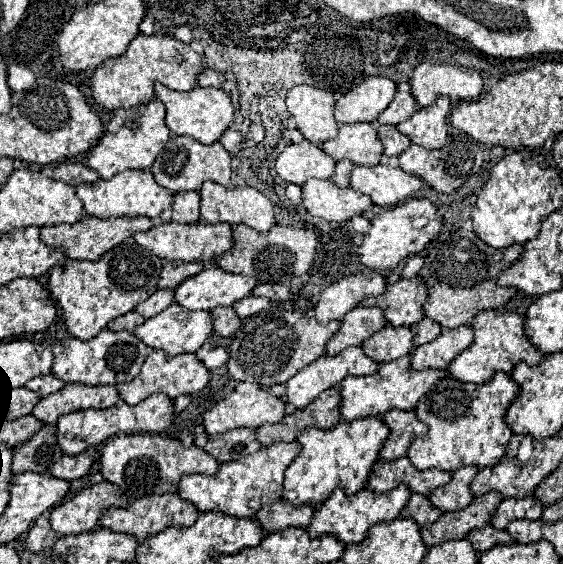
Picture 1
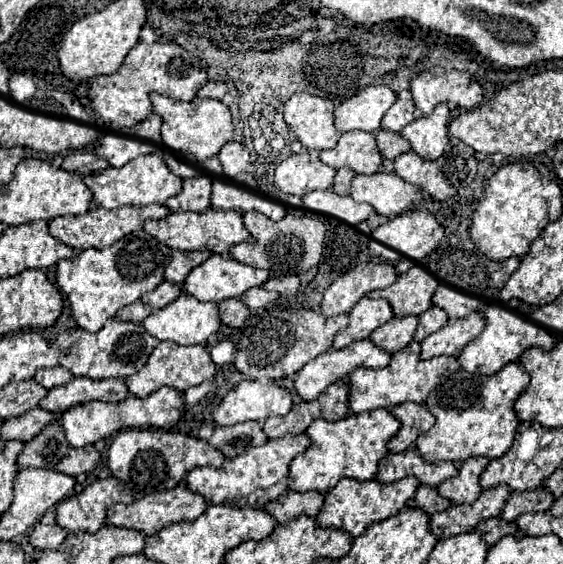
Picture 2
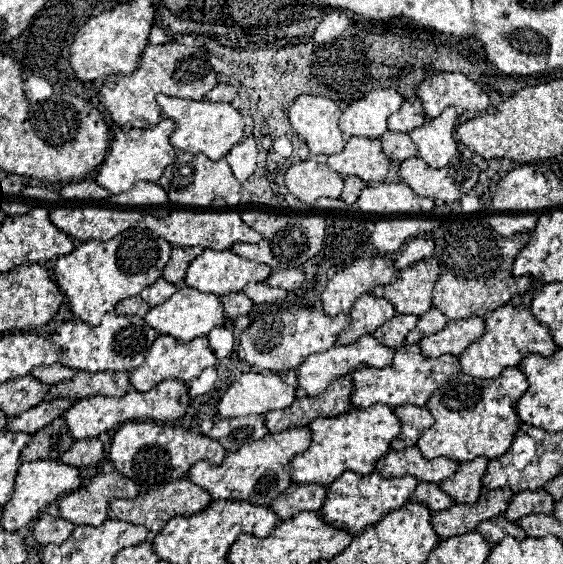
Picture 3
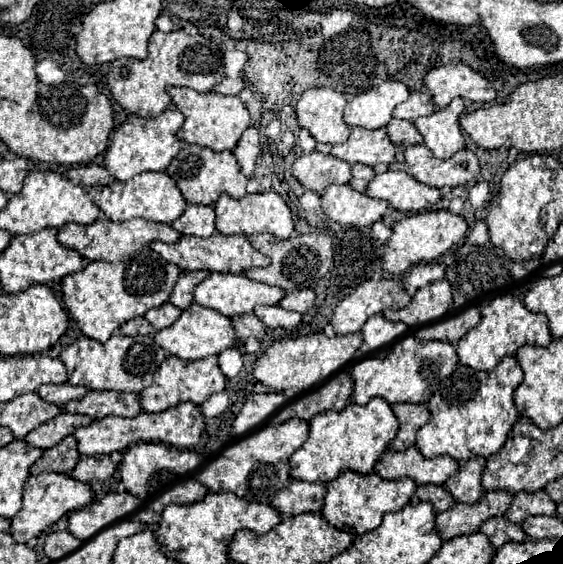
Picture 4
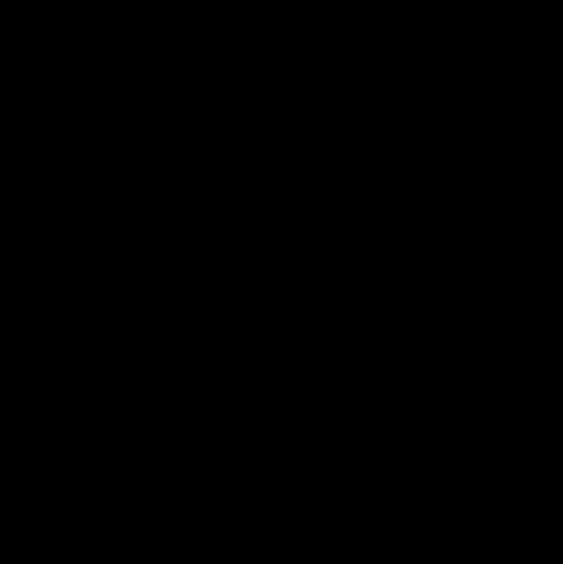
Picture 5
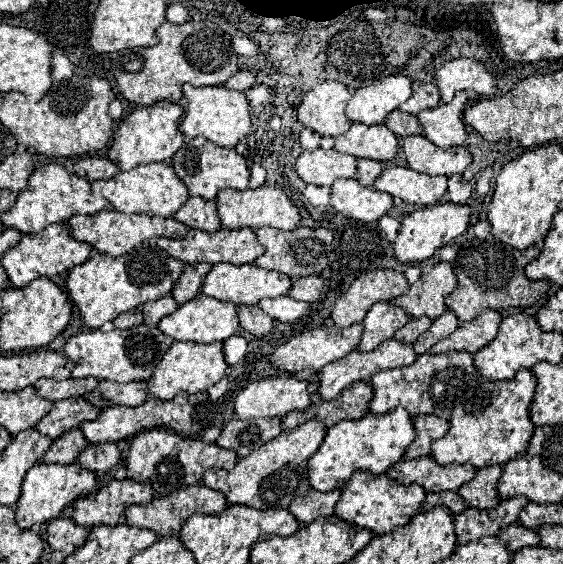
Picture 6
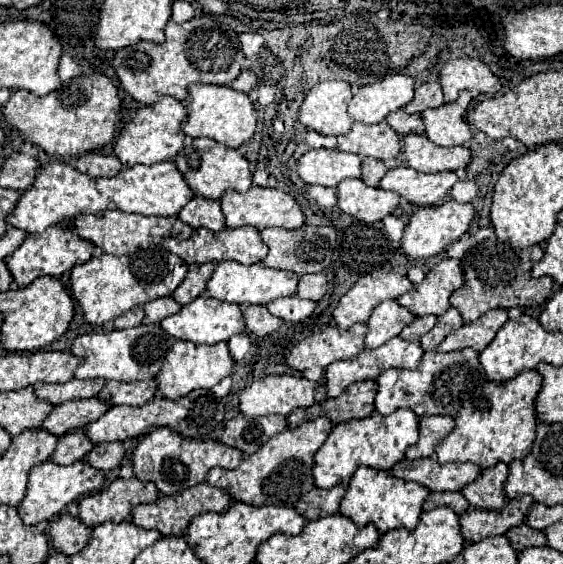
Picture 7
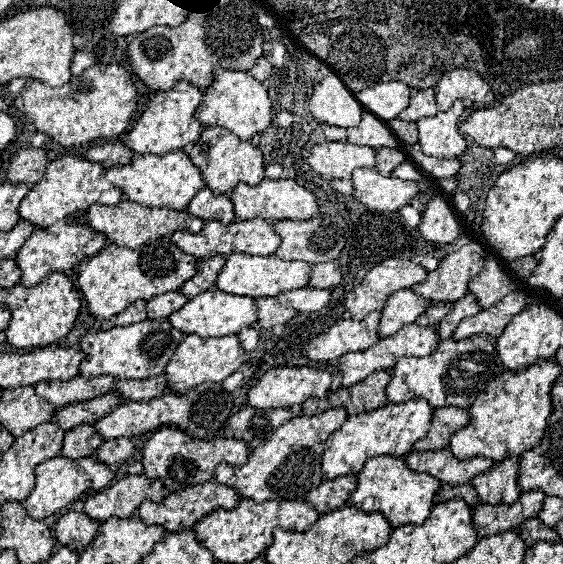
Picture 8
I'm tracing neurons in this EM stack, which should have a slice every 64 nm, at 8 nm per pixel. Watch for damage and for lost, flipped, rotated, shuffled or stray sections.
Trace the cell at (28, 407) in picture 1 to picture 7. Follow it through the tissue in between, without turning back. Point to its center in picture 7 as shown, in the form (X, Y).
(19, 411)

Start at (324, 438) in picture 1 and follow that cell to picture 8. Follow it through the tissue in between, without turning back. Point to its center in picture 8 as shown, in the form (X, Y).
(393, 429)

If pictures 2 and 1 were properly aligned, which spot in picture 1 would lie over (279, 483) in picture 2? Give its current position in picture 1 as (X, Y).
(276, 490)

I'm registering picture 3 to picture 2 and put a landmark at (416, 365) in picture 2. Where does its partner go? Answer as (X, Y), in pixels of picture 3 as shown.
(412, 366)

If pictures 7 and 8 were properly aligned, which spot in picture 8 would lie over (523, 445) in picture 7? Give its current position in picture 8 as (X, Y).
(531, 436)

